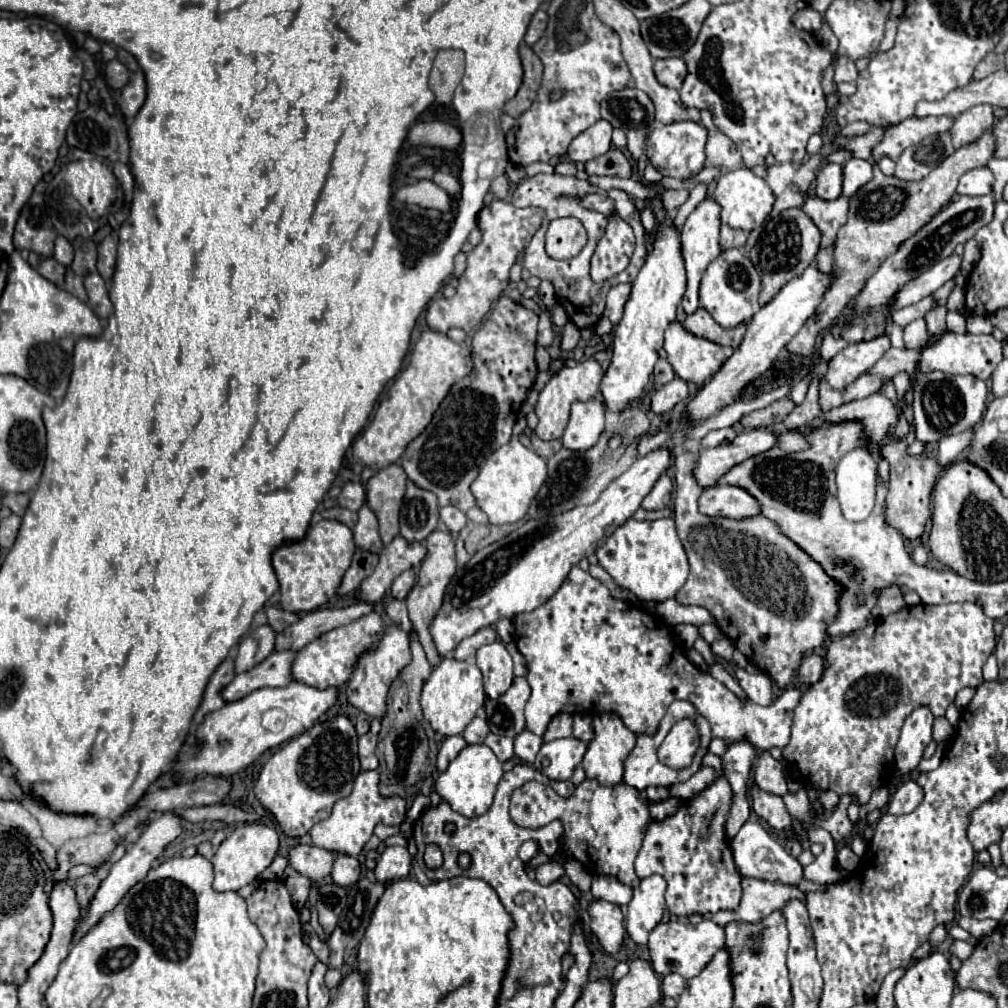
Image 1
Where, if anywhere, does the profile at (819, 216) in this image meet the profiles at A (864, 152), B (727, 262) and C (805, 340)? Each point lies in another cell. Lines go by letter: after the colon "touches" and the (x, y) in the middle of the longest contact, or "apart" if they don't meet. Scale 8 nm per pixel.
A: apart
B: apart
C: touches (844, 222)

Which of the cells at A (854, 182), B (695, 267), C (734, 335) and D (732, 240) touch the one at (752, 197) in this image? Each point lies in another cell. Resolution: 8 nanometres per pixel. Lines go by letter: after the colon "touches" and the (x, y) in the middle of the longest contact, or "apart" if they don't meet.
A: apart
B: touches (719, 209)
C: apart
D: touches (735, 227)

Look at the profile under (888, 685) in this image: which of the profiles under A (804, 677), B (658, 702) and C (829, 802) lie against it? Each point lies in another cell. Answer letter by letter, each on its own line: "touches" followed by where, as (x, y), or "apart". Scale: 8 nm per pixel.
A: touches (822, 672)
B: touches (792, 719)
C: touches (833, 790)

